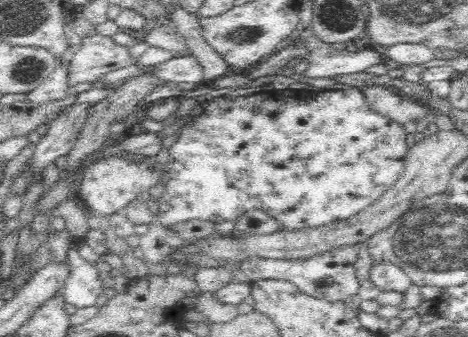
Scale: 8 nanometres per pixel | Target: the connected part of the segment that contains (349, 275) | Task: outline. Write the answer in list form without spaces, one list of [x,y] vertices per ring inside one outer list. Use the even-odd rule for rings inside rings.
[[[345,245],[324,253],[317,253],[306,259],[297,260],[263,260],[253,258],[237,266],[244,274],[245,280],[286,280],[292,282],[301,292],[317,299],[328,301],[345,301],[353,294],[358,294],[360,279],[355,275],[355,262],[359,256],[356,245]]]

